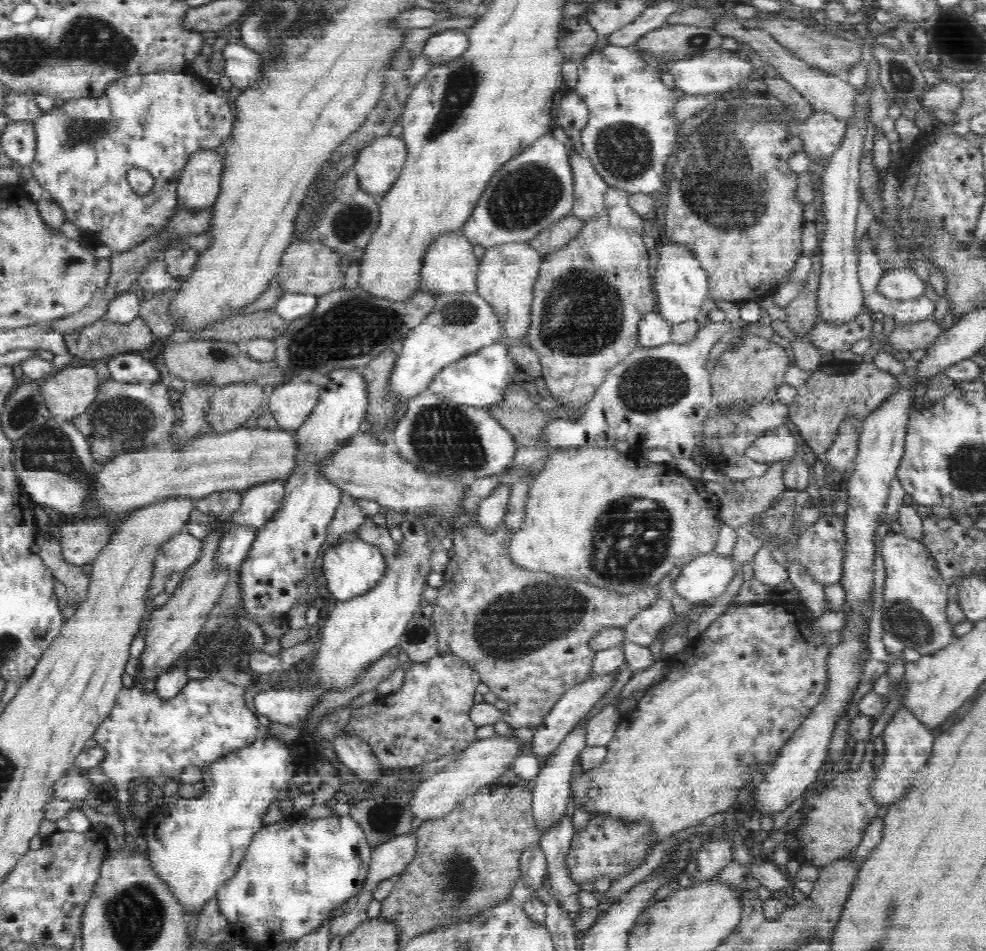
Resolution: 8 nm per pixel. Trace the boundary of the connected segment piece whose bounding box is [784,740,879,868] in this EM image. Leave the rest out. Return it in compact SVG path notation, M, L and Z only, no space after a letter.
M867 740L860 768L848 768L836 775L834 782L822 789L821 793L809 796L804 806L791 816L784 829L786 840L796 841L796 846L789 848L792 859L820 868L851 854L860 844L868 824L878 816L879 806L869 789L876 768L872 761L876 758L874 749L873 741Z

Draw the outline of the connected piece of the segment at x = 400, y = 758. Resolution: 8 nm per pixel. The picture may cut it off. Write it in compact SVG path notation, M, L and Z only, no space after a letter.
M452 654L434 656L424 663L414 663L405 672L402 686L397 692L384 695L384 700L376 700L374 704L363 705L351 710L352 718L346 726L348 734L354 734L372 749L376 758L389 771L397 772L401 768L417 768L424 762L432 762L440 756L458 755L476 740L476 726L471 719L474 706L474 694L481 678L464 660Z

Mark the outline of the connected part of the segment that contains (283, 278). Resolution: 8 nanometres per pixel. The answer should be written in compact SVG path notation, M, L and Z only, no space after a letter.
M319 241L290 243L280 258L280 266L275 278L284 293L310 293L317 297L336 289L342 289L342 280L345 279L344 272L340 270L340 256Z

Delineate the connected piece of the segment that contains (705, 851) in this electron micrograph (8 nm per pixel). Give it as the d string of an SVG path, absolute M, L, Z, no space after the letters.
M712 838L700 846L695 857L701 880L708 881L733 862L732 843L730 839Z

